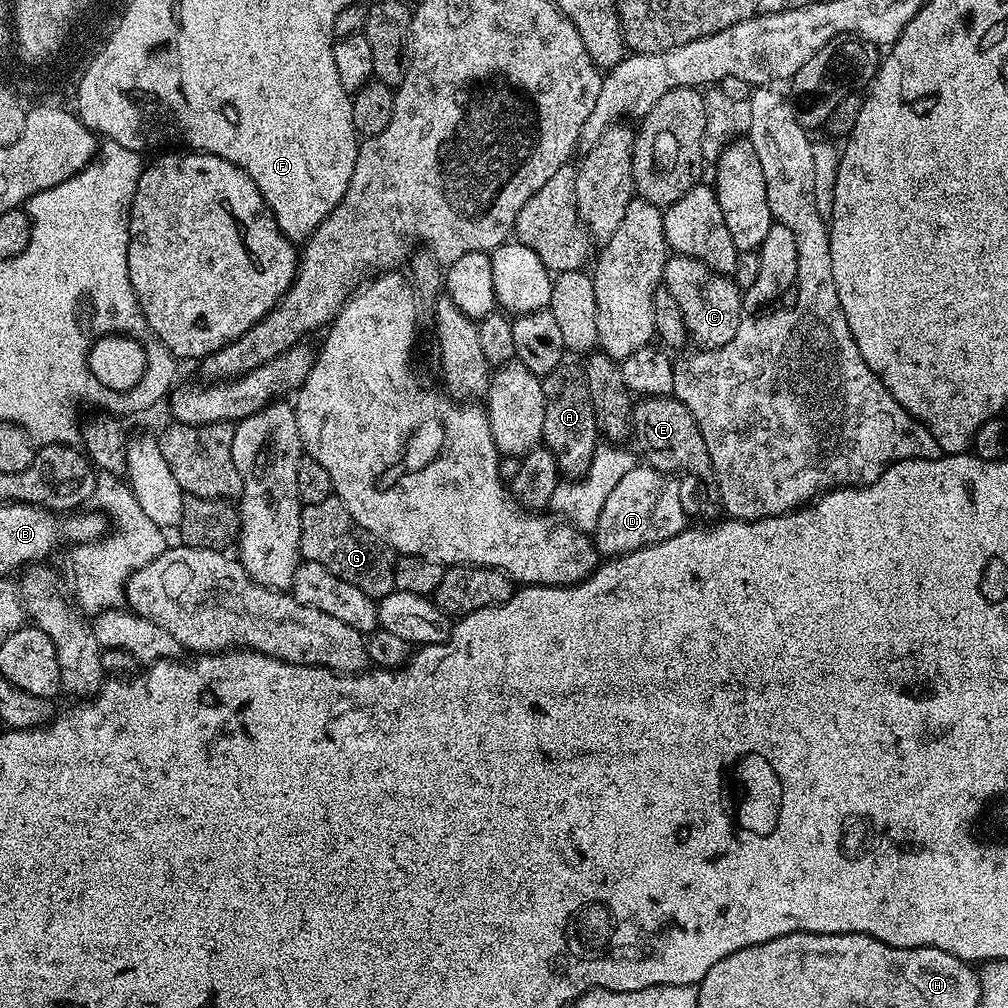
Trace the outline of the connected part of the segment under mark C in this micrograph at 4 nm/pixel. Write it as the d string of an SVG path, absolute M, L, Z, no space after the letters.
M672 254L664 267L662 284L670 290L670 294L674 294L684 315L689 341L693 345L696 343L697 349L721 348L730 342L730 338L734 338L745 311L742 290L732 276L715 272L698 258Z

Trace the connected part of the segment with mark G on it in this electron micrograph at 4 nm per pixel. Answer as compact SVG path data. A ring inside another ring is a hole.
M339 498L317 504L306 504L300 510L300 554L304 560L326 566L330 574L358 586L362 594L380 601L383 596L396 591L394 570L397 553L370 530L363 528L346 510Z

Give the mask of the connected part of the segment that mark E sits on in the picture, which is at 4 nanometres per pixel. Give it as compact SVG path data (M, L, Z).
M646 396L635 401L632 409L632 431L635 447L642 453L649 465L666 472L680 481L680 497L689 513L708 512L720 502L720 491L716 475L694 414L682 406L675 396Z

